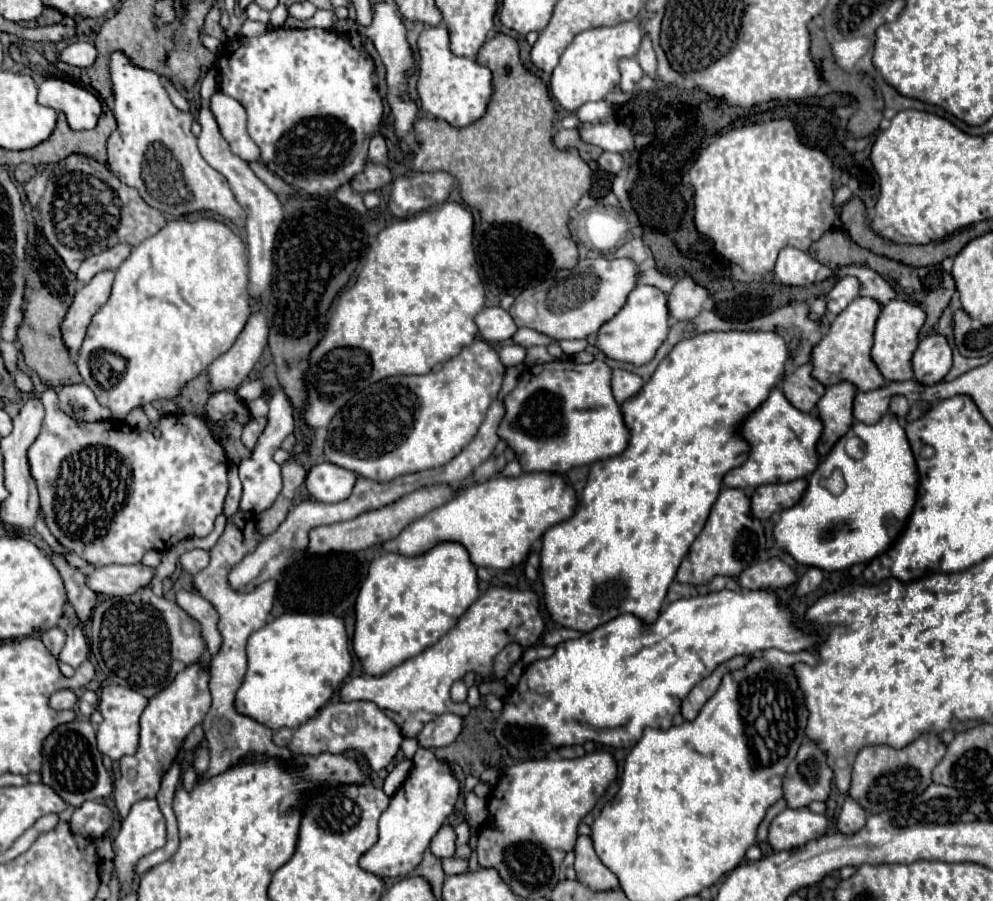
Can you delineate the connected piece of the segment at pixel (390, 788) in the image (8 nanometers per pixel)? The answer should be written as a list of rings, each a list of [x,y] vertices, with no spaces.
[[[404,758],[404,760],[396,762],[394,770],[392,770],[392,772],[386,776],[386,780],[384,780],[384,792],[386,792],[388,796],[392,796],[392,794],[404,784],[404,780],[406,780],[408,774],[410,774],[410,770],[412,770],[412,760]]]

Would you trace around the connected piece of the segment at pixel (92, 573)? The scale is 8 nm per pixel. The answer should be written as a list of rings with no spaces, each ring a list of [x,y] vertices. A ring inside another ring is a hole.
[[[128,564],[128,566],[104,566],[88,570],[88,586],[106,596],[130,596],[140,588],[150,586],[154,570],[150,566]]]

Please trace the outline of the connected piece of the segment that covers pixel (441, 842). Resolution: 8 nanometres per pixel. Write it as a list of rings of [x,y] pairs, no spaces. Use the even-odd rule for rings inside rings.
[[[444,824],[438,830],[434,840],[430,842],[430,852],[440,860],[456,856],[456,832],[454,832],[454,828],[450,824]]]

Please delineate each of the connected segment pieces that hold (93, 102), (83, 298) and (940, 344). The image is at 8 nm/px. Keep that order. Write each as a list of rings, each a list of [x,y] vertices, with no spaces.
[[[48,78],[38,86],[38,100],[44,106],[64,112],[74,130],[94,128],[102,114],[102,102],[98,96],[82,86],[58,78]]]
[[[102,270],[76,292],[74,302],[68,310],[68,316],[64,318],[64,324],[62,324],[64,344],[68,346],[72,356],[78,354],[84,342],[86,330],[92,322],[92,316],[108,302],[112,282],[114,282],[114,270]]]
[[[934,332],[926,334],[914,352],[912,368],[914,378],[922,384],[942,382],[942,378],[952,368],[952,348],[948,344],[948,338]]]

